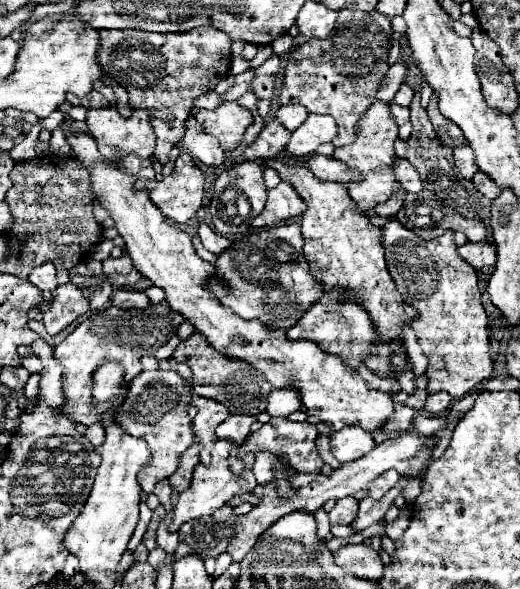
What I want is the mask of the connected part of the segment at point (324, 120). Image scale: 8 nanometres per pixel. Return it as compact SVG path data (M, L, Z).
M308 115L308 119L292 131L292 139L288 143L288 151L296 157L312 155L314 149L326 141L334 141L338 135L338 125L332 117L326 115Z

